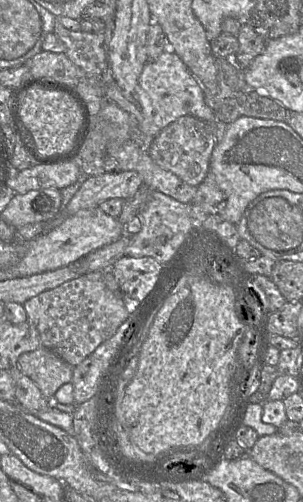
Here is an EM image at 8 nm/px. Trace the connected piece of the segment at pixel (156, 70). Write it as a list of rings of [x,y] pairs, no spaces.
[[[170,48],[165,49],[156,61],[145,64],[135,89],[135,96],[143,114],[137,127],[148,137],[156,137],[164,128],[183,116],[194,116],[210,125],[218,121],[214,110],[206,103],[196,78]]]

